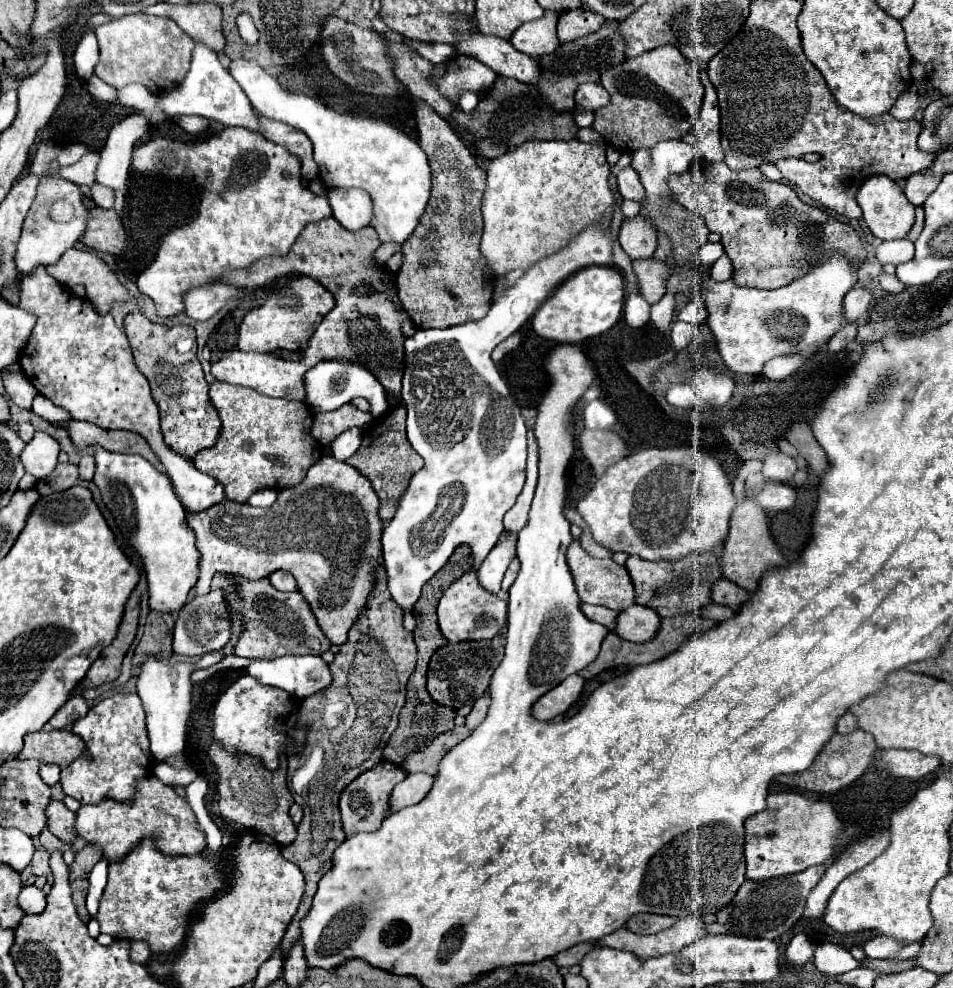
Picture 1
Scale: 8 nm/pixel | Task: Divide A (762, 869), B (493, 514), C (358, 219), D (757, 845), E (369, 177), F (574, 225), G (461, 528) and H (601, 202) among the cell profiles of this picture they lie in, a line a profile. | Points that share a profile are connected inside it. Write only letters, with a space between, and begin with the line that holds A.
A D
B G
C
E
F H

